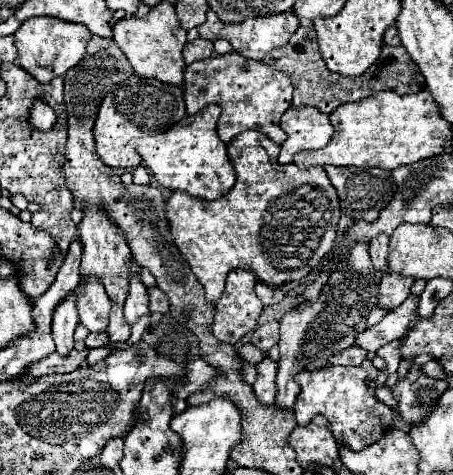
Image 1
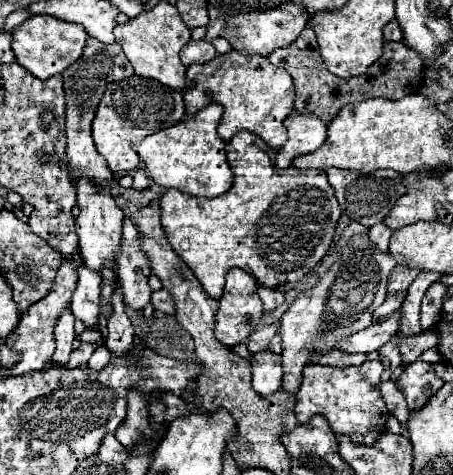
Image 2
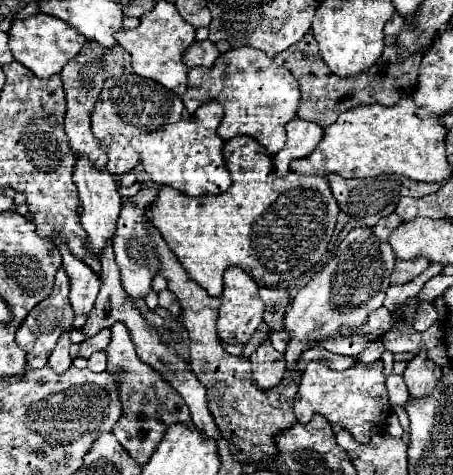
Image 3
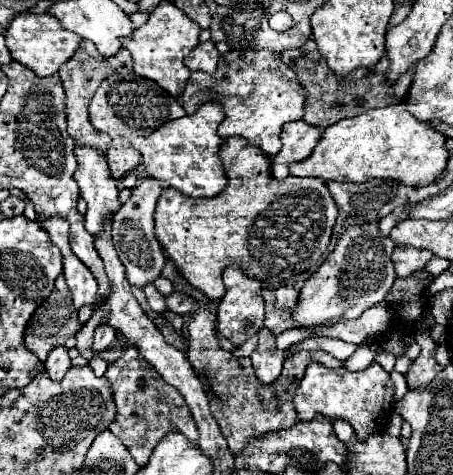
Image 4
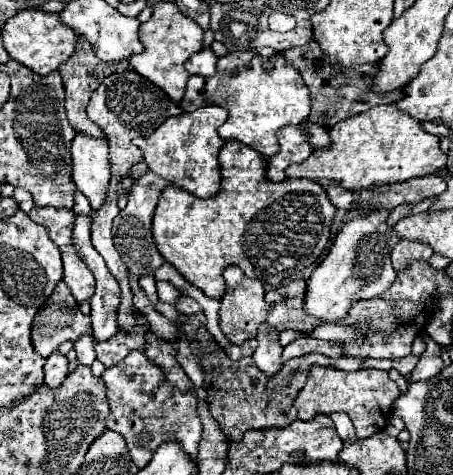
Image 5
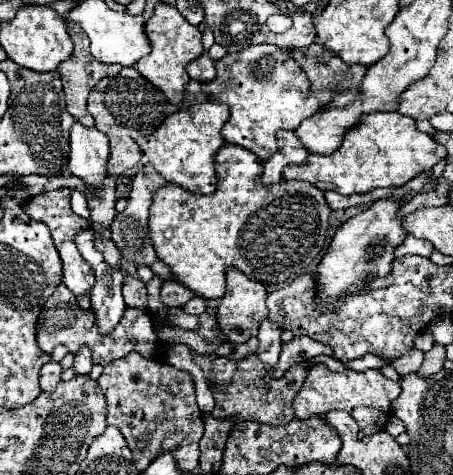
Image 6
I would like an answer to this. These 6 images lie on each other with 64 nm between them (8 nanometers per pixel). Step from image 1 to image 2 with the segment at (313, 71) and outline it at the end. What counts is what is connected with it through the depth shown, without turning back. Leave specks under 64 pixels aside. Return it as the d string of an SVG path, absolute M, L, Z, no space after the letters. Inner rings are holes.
M308 26L288 48L280 48L268 56L274 66L280 66L290 72L296 86L296 112L298 114L316 114L324 124L330 124L334 116L346 106L366 98L388 98L400 100L402 96L416 94L420 90L424 74L418 66L418 56L404 42L386 42L384 54L362 74L354 78L340 78L328 72L320 52L316 50L316 36Z

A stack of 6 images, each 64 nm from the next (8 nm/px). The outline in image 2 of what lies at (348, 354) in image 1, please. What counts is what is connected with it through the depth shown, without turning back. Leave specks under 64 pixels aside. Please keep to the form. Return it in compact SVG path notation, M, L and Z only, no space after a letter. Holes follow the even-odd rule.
M330 350L325 355L313 353L311 362L314 364L328 365L336 368L348 368L348 366L358 366L366 360L364 354L344 354L340 350Z

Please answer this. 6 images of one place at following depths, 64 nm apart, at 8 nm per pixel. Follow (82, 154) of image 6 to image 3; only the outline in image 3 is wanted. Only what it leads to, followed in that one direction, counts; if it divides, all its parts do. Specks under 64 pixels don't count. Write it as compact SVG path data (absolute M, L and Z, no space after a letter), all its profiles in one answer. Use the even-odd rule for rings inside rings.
M80 156L74 166L74 182L80 192L80 204L82 204L82 226L88 232L88 250L92 254L100 254L100 248L104 248L104 242L112 238L112 232L116 230L116 216L120 214L122 200L118 194L118 186L114 176L106 168L96 168L94 162L88 156Z

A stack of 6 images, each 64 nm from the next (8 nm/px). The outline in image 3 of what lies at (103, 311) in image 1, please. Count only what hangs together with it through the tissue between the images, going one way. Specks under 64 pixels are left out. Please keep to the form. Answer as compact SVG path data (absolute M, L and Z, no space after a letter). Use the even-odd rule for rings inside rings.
M54 234L52 240L62 254L62 268L68 272L68 278L70 278L70 302L72 302L74 314L90 316L92 304L96 302L96 292L100 290L100 278L80 258L72 256L66 242L58 234Z

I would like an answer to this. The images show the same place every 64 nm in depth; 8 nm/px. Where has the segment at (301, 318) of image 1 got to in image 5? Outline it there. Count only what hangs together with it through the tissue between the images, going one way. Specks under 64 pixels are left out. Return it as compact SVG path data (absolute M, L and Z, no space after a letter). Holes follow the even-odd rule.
M386 208L374 210L372 214L346 222L344 228L336 234L330 252L308 280L304 310L310 316L326 322L340 320L348 316L348 308L352 306L352 302L378 296L388 288L388 284L392 284L392 280L396 278L396 270L392 268L390 252L396 242L400 242L400 236L392 226L388 226L388 214L390 210Z

